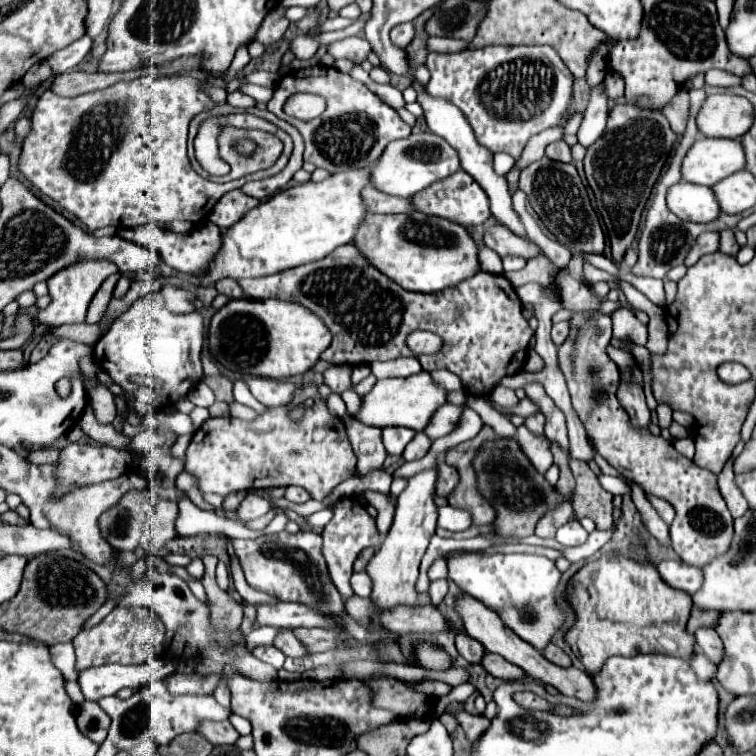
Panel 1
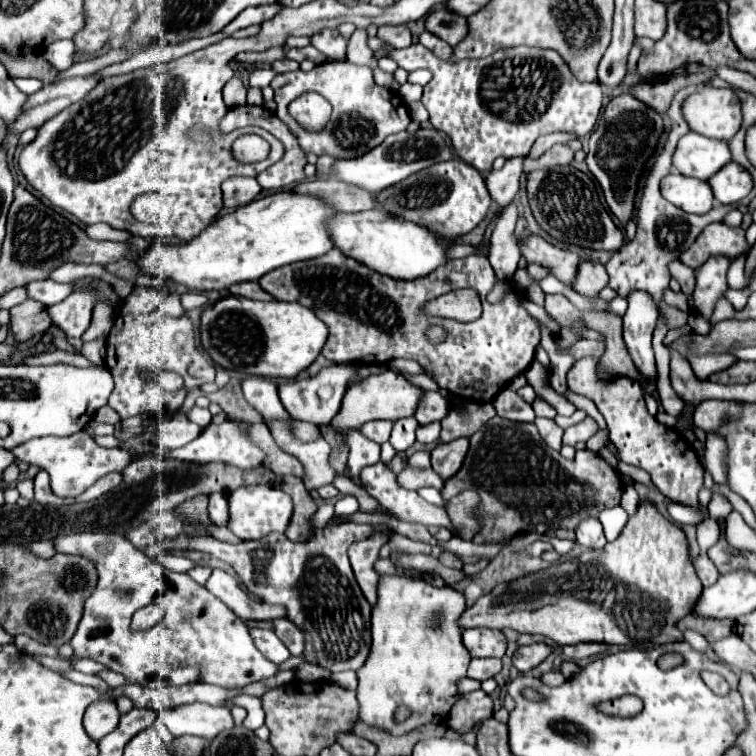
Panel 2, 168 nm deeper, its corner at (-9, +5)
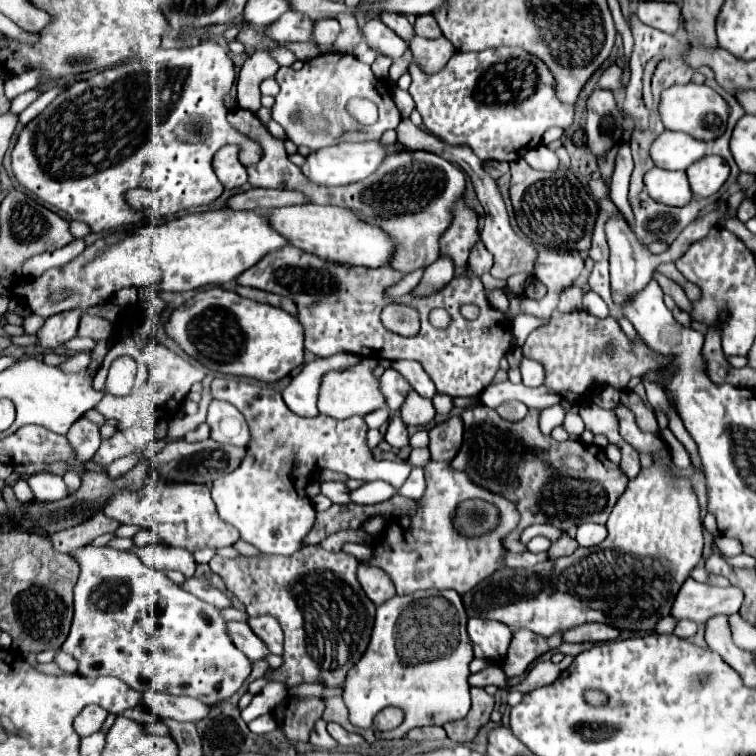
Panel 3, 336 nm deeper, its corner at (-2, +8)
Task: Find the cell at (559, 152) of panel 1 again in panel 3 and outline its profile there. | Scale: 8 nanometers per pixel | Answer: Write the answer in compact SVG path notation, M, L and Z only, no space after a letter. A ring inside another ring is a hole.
M538 146L530 150L524 160L534 168L534 170L556 170L558 168L558 156L548 150L546 146Z

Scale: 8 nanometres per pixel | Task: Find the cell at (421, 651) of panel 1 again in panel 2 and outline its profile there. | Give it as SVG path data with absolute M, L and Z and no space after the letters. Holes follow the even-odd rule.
M383 575L379 583L379 601L373 607L371 617L371 653L365 665L357 671L359 687L357 687L357 701L359 701L359 719L367 725L385 729L393 735L405 735L425 723L437 723L447 717L453 705L461 699L461 691L457 687L459 679L467 677L467 667L471 661L469 651L461 641L461 627L459 617L465 611L465 597L455 589L439 589L423 579L405 579L397 575ZM399 705L407 705L413 709L413 715L407 723L395 723L393 713Z

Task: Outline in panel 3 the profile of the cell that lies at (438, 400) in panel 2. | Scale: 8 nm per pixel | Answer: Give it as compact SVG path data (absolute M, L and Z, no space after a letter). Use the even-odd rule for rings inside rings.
M388 368L388 370L382 374L380 382L382 382L382 392L386 394L386 404L388 404L390 412L394 412L394 414L400 412L402 404L406 402L406 396L408 396L414 388L412 388L410 382L408 382L406 378L402 378L402 374L396 372L394 368Z

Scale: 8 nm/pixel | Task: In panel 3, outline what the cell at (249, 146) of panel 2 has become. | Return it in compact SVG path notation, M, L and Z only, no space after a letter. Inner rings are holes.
M226 144L214 154L212 166L214 166L214 172L216 172L218 180L222 182L224 190L234 190L248 182L246 168L240 164L238 154L240 154L238 144Z

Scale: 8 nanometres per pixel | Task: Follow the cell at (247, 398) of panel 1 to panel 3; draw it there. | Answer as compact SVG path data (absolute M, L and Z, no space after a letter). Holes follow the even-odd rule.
M217 376L212 380L212 396L234 404L244 414L252 432L252 442L242 464L232 474L214 482L212 500L216 502L218 516L260 552L294 554L294 550L302 548L302 538L310 532L316 518L314 506L304 492L308 474L330 468L356 480L384 480L398 490L412 470L408 462L372 458L366 446L368 426L364 418L334 420L324 414L314 418L296 416L282 402L278 390L248 377Z

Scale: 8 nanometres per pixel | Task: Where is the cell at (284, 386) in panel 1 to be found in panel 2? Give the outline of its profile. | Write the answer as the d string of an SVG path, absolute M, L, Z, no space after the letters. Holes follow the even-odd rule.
M339 363L339 365L329 365L329 367L321 369L315 377L283 381L279 385L281 403L293 419L311 421L311 423L319 423L319 425L329 425L331 419L339 413L341 399L343 399L345 389L347 389L347 381L357 373L357 369L359 367L355 363Z

